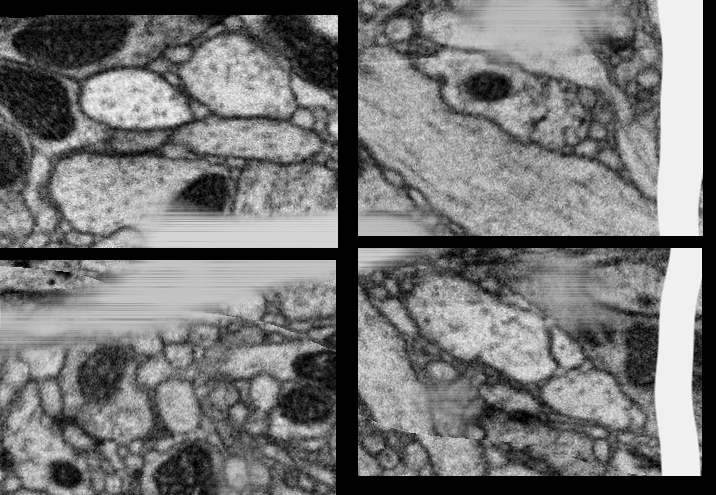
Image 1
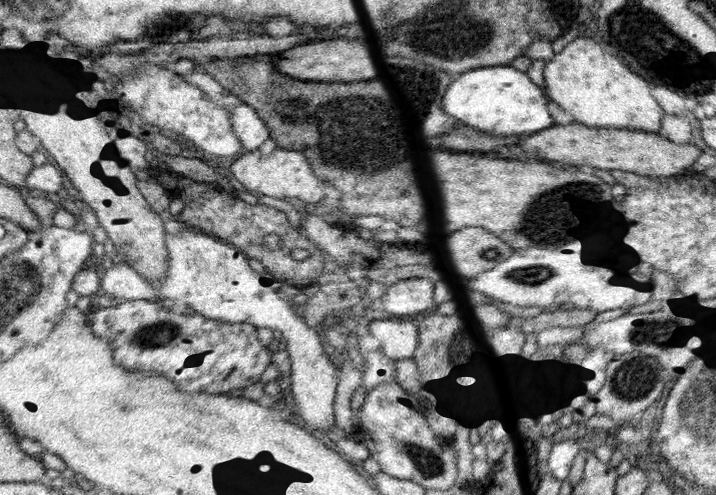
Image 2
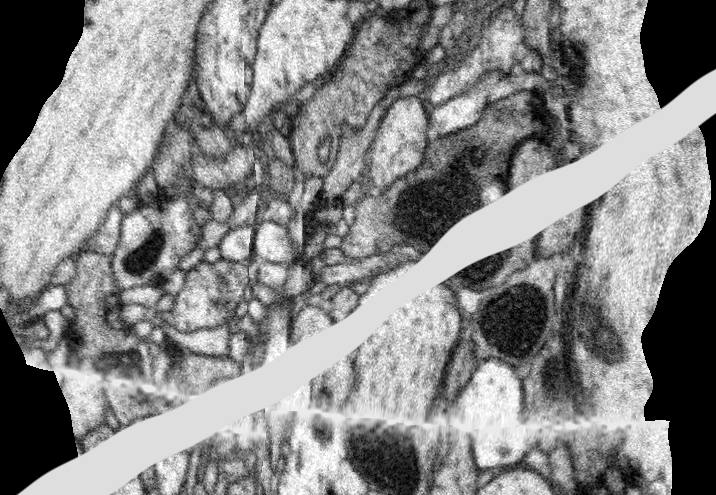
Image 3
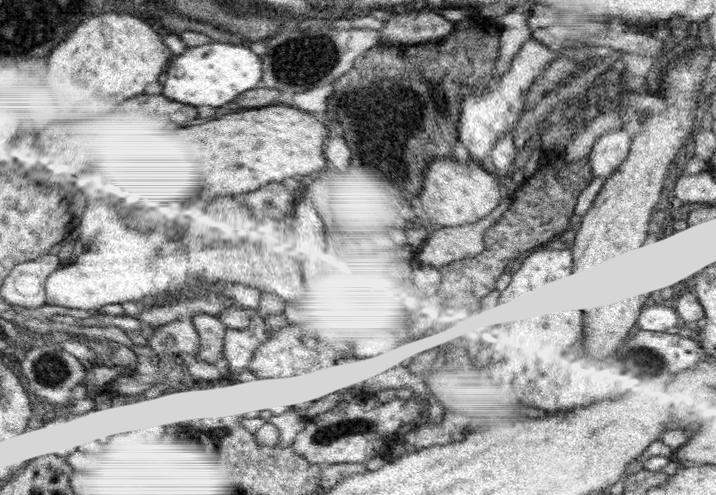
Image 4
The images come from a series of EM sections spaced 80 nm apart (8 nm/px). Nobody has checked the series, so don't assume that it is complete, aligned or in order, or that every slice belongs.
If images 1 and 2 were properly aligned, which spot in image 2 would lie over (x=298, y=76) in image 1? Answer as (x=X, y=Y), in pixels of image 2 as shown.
(x=655, y=82)

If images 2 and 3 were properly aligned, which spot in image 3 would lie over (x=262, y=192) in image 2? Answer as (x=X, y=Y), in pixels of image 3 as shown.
(x=386, y=126)

